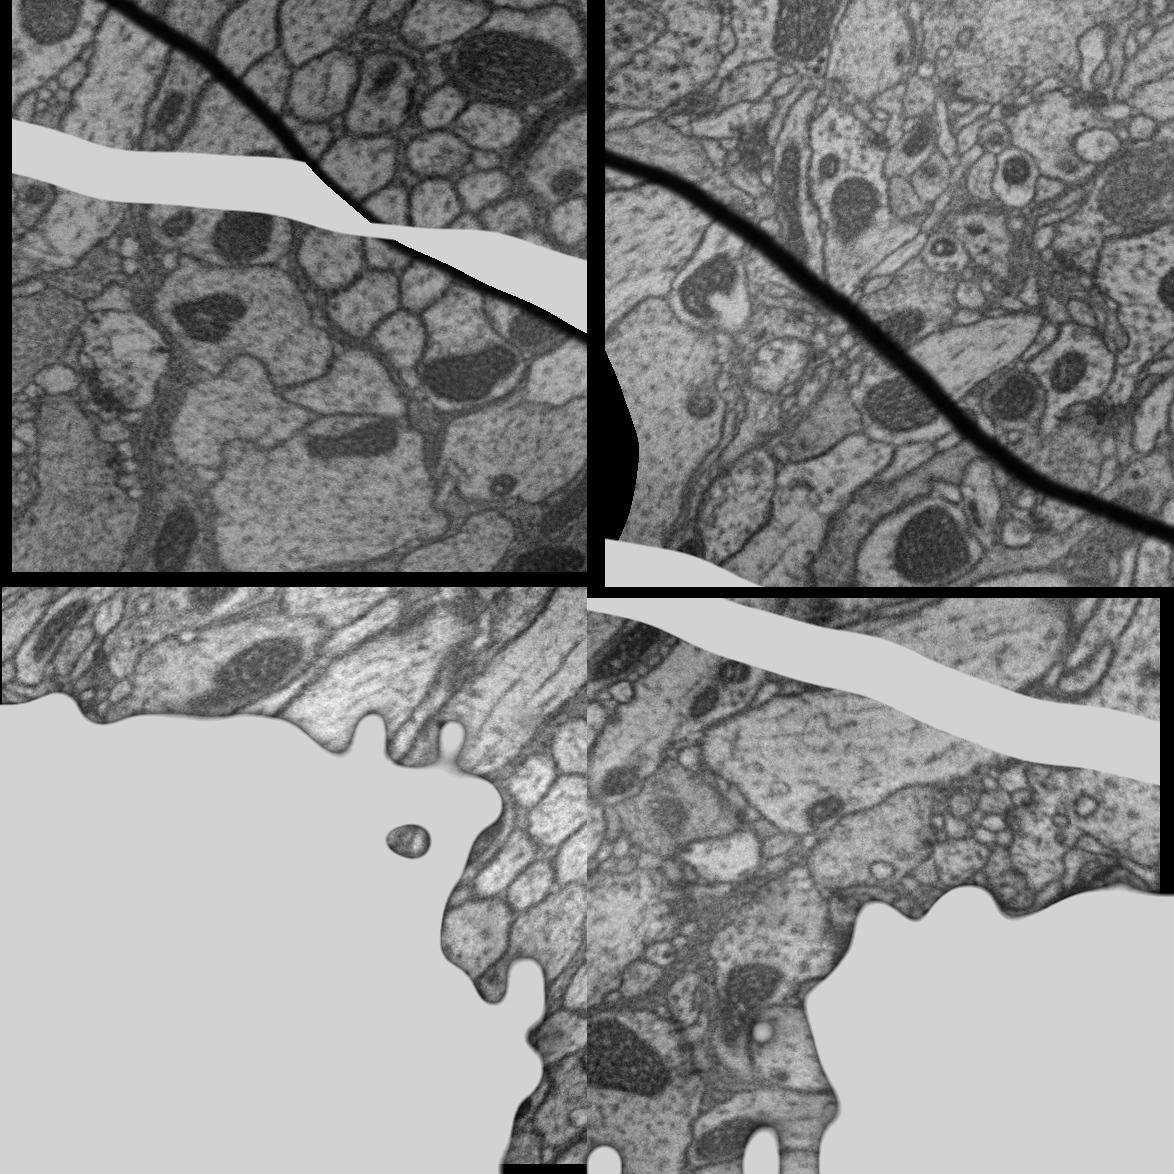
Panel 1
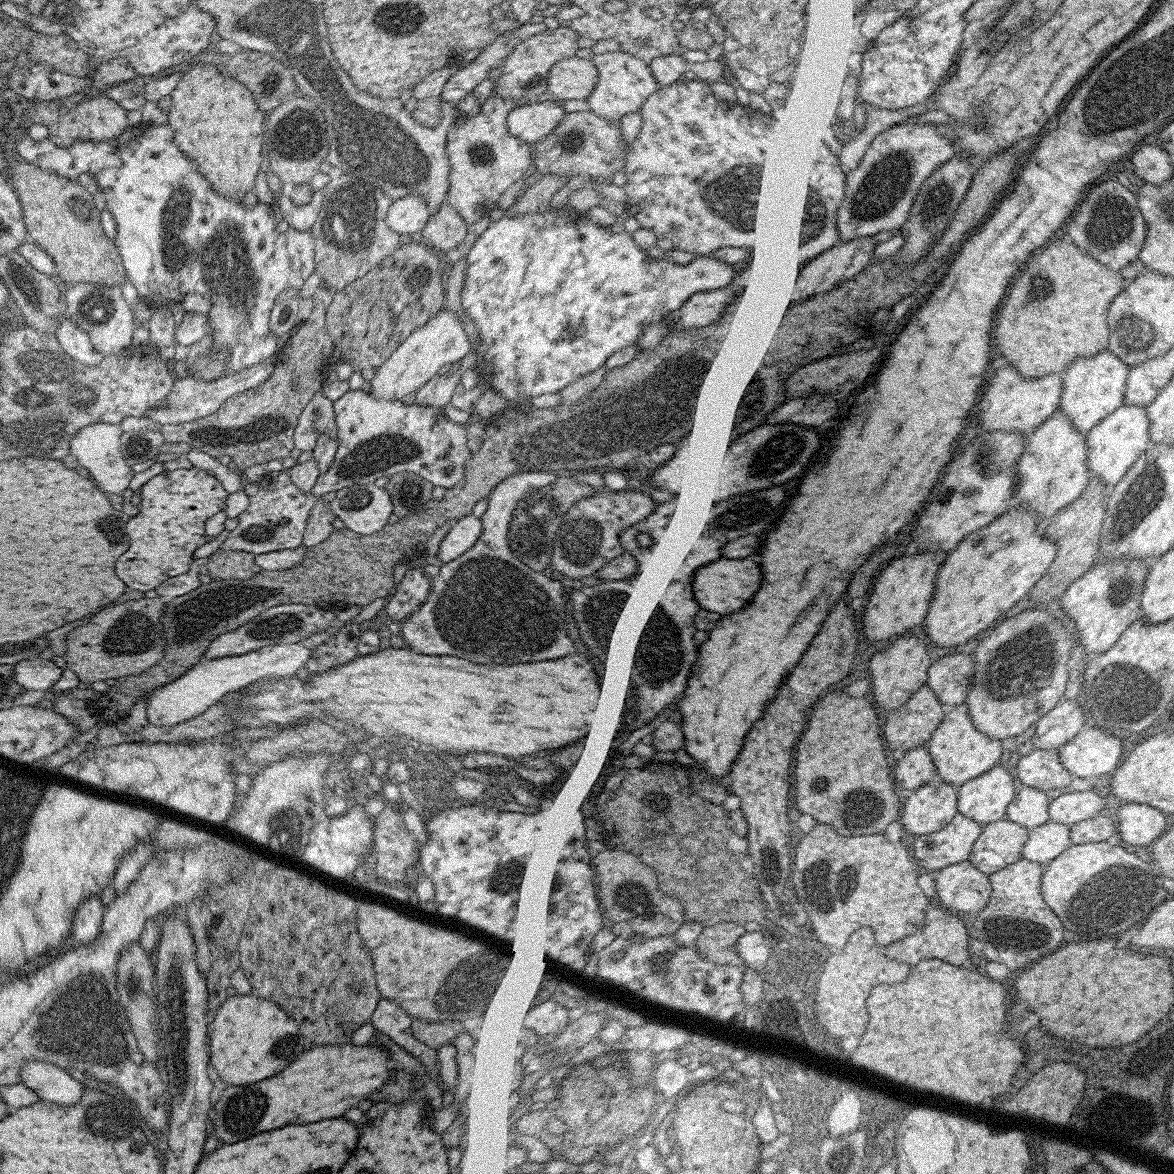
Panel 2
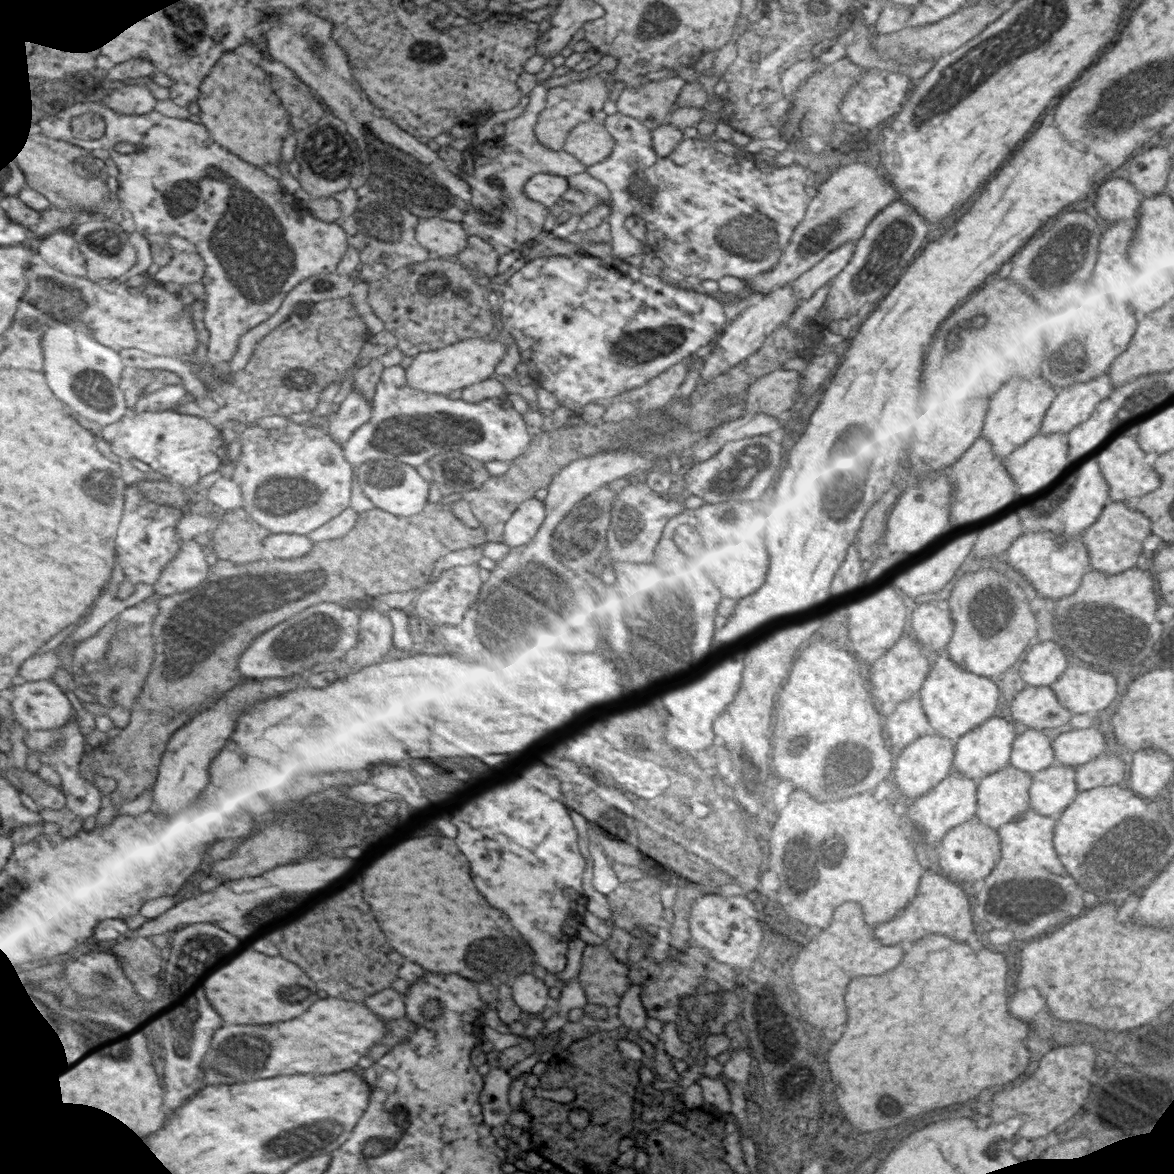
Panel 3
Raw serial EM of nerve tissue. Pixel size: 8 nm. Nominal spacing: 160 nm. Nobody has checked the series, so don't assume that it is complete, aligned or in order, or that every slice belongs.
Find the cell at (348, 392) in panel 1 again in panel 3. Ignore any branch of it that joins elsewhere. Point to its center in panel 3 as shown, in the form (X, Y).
(940, 908)

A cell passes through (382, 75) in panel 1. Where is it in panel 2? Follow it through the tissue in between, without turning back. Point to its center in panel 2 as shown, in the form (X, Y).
(1018, 678)

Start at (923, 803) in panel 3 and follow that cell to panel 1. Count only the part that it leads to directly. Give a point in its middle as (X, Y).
(353, 313)

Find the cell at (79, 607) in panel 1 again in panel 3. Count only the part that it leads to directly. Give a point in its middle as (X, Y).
(650, 105)

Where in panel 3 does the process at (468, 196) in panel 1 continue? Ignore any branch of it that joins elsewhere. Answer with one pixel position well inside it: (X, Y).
(1071, 748)

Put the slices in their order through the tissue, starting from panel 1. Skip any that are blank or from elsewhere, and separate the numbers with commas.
1, 3, 2

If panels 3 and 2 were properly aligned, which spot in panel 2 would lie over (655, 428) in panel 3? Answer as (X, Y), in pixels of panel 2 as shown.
(595, 424)

